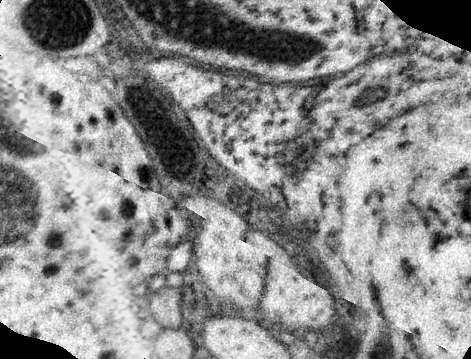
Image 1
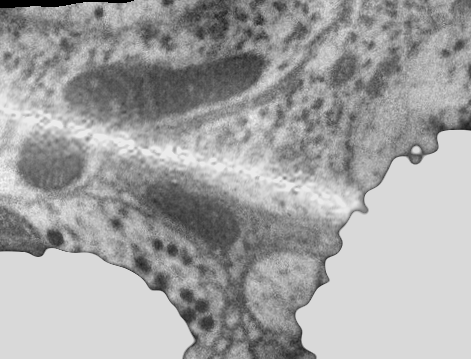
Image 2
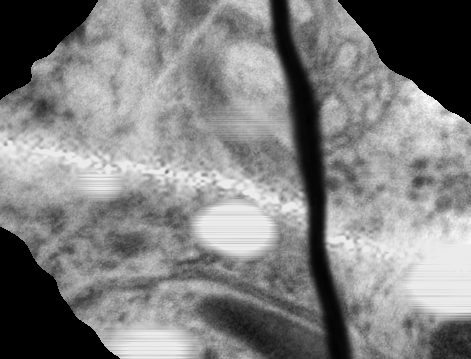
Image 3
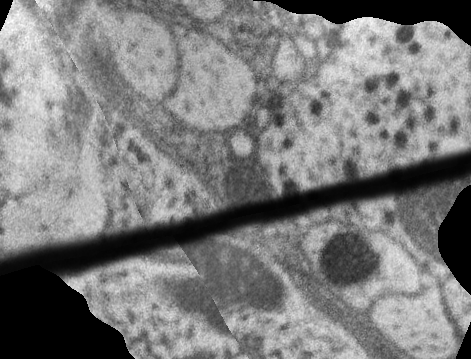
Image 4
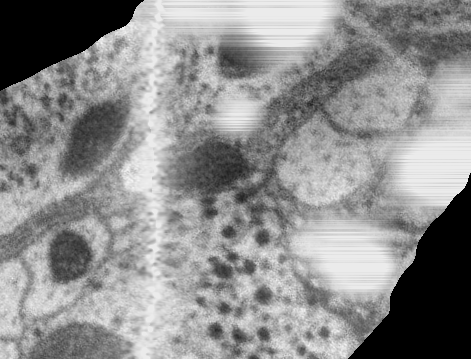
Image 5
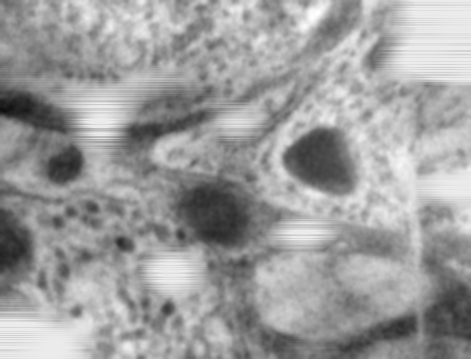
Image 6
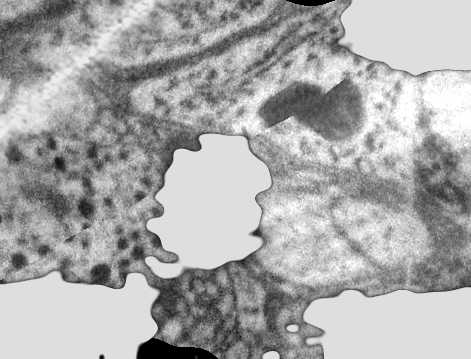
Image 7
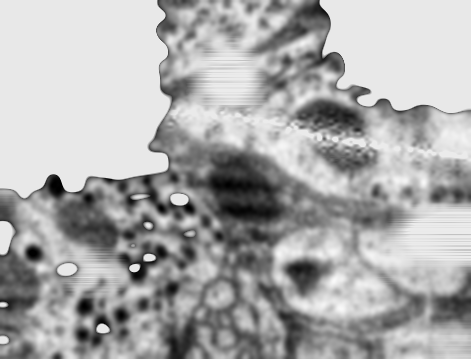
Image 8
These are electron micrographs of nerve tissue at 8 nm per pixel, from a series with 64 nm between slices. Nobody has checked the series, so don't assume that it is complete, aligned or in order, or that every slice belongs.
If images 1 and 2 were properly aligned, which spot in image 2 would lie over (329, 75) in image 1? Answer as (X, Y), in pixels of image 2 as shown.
(286, 78)

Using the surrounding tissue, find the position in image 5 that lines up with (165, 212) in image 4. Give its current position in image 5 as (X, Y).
(224, 83)

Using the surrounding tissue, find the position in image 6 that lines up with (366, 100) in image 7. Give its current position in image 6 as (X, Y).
(367, 154)

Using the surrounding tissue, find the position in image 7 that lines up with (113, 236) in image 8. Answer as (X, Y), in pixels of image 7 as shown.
(70, 208)

